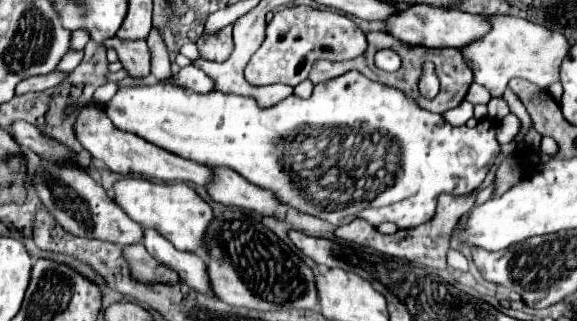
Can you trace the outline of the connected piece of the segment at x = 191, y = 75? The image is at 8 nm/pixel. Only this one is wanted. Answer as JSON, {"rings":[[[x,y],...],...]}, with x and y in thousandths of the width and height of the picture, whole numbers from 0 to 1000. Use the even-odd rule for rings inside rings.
{"rings":[[[321,206],[300,243],[289,243],[282,255],[286,262],[310,262],[310,274],[324,274],[328,287],[345,287],[345,293],[359,293],[369,280],[366,243],[355,237],[355,224],[338,206]]]}

